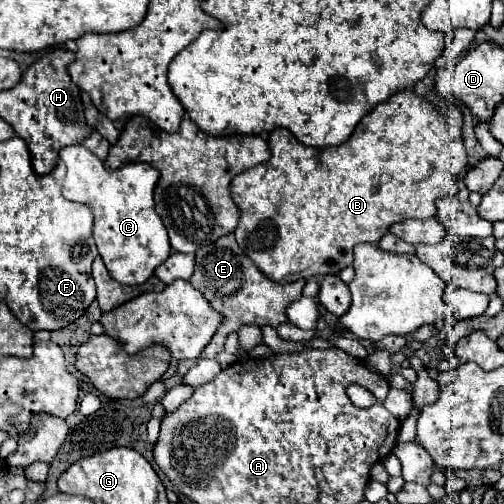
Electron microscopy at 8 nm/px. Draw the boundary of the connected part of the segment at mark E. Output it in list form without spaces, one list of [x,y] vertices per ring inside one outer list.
[[[233,234],[221,236],[213,244],[199,248],[195,258],[197,258],[197,264],[195,264],[195,272],[193,272],[189,282],[199,292],[203,292],[203,296],[211,302],[211,306],[217,312],[221,312],[225,316],[223,324],[219,326],[219,332],[215,332],[213,340],[201,352],[201,358],[211,358],[217,352],[221,352],[225,338],[233,330],[239,330],[245,324],[251,324],[251,326],[265,326],[267,324],[267,326],[275,328],[275,326],[287,322],[285,310],[293,300],[301,298],[301,290],[305,286],[305,280],[297,280],[297,282],[291,282],[291,284],[279,284],[279,282],[267,278],[251,262],[251,258],[245,256],[245,252],[235,242]]]

